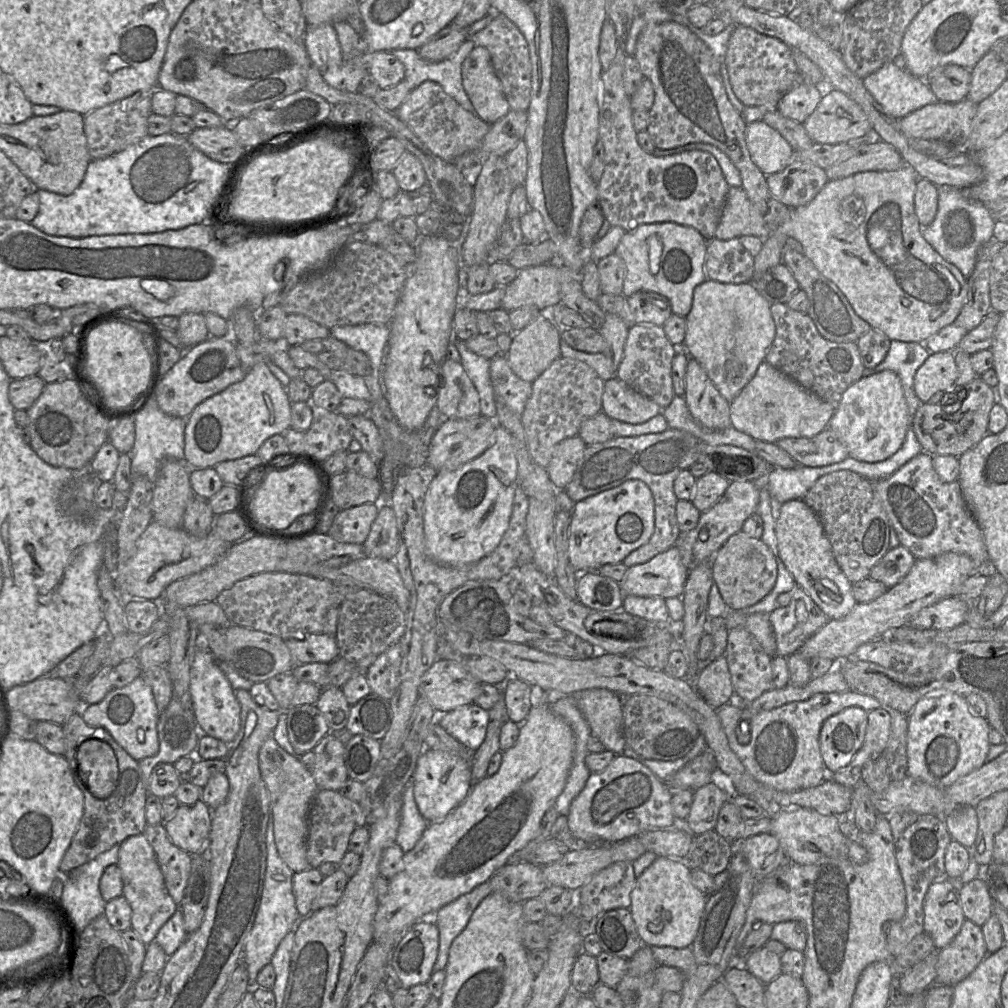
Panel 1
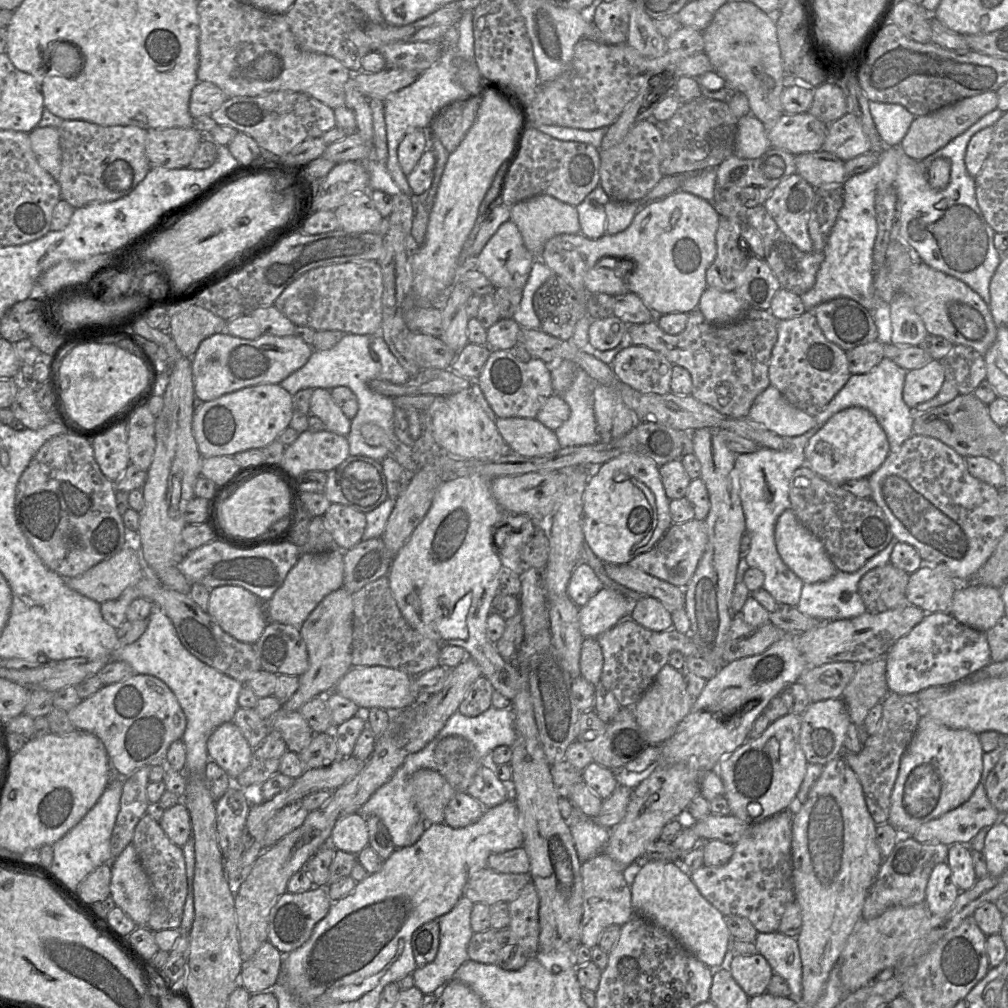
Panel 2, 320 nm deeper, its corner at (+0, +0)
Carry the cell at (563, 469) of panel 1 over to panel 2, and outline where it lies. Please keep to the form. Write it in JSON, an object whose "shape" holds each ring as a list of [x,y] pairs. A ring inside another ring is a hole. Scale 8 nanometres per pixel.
{"shape":[[[497,417],[495,424],[513,453],[527,457],[540,457],[561,448],[555,431],[537,419]]]}

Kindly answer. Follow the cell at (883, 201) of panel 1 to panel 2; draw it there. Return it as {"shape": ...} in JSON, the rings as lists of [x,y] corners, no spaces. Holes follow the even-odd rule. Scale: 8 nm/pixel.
{"shape":[[[923,261],[913,262],[903,273],[891,273],[885,264],[873,275],[876,295],[886,303],[890,303],[894,295],[900,291],[907,293],[914,301],[914,310],[921,317],[929,334],[941,336],[954,345],[969,346],[984,355],[996,338],[996,327],[989,306],[968,285],[961,280],[935,270]]]}

